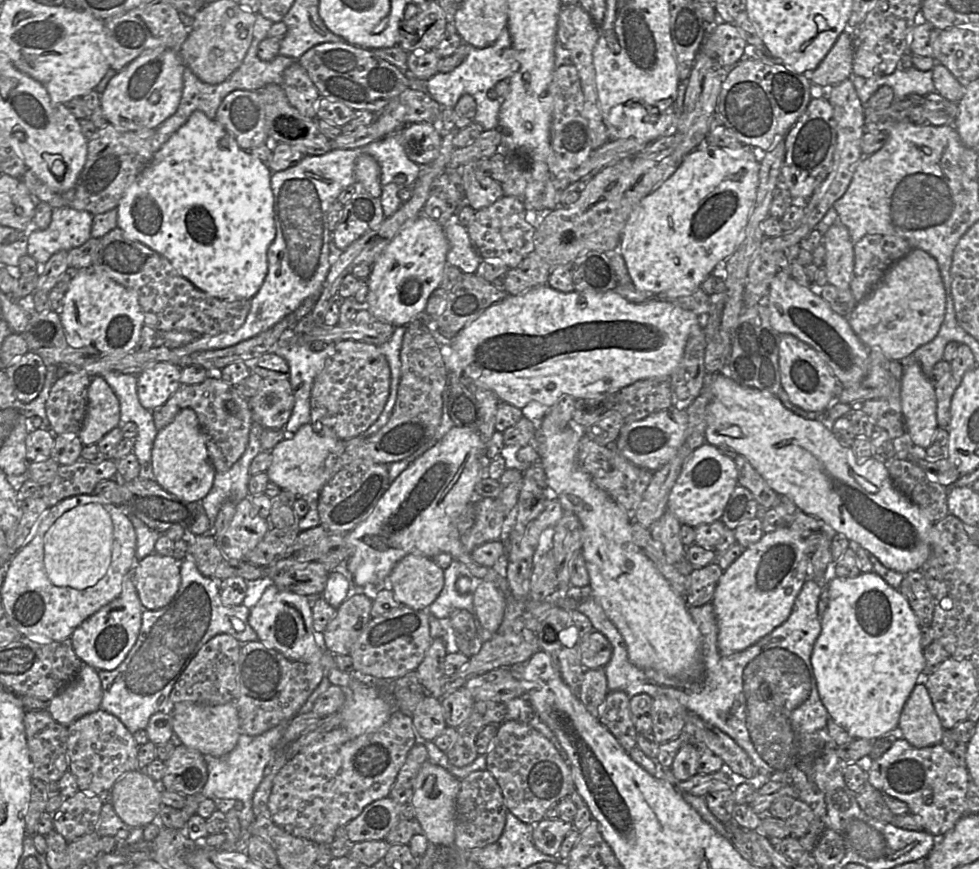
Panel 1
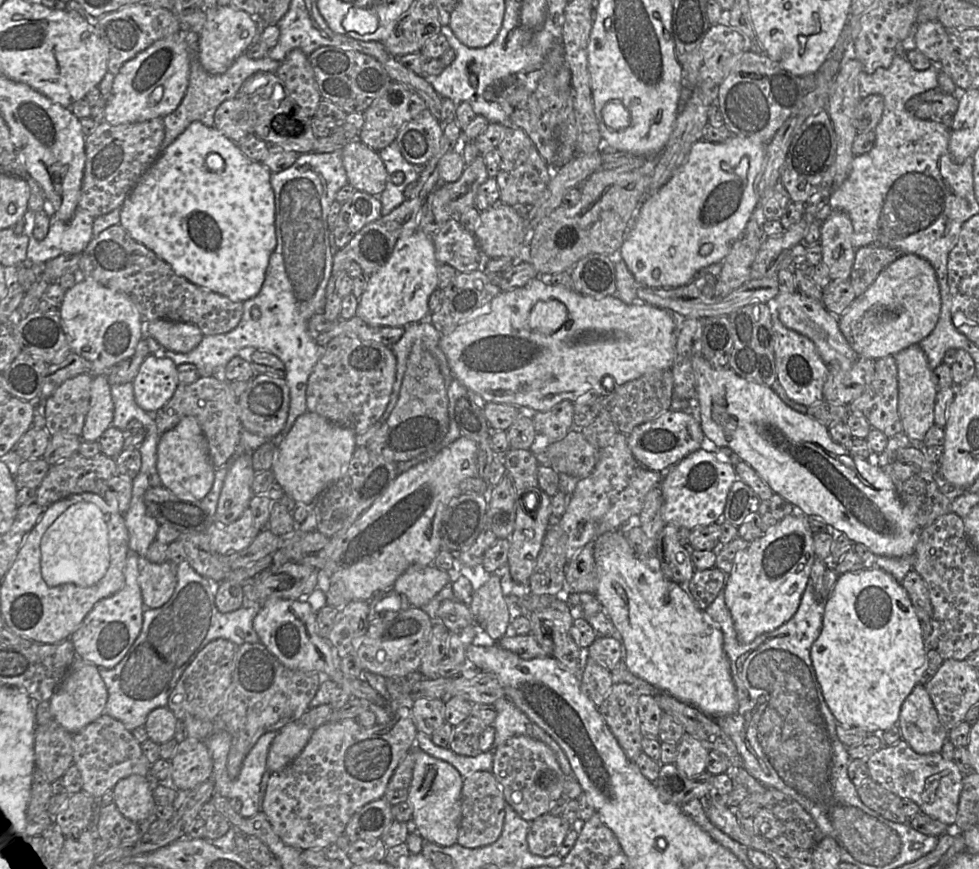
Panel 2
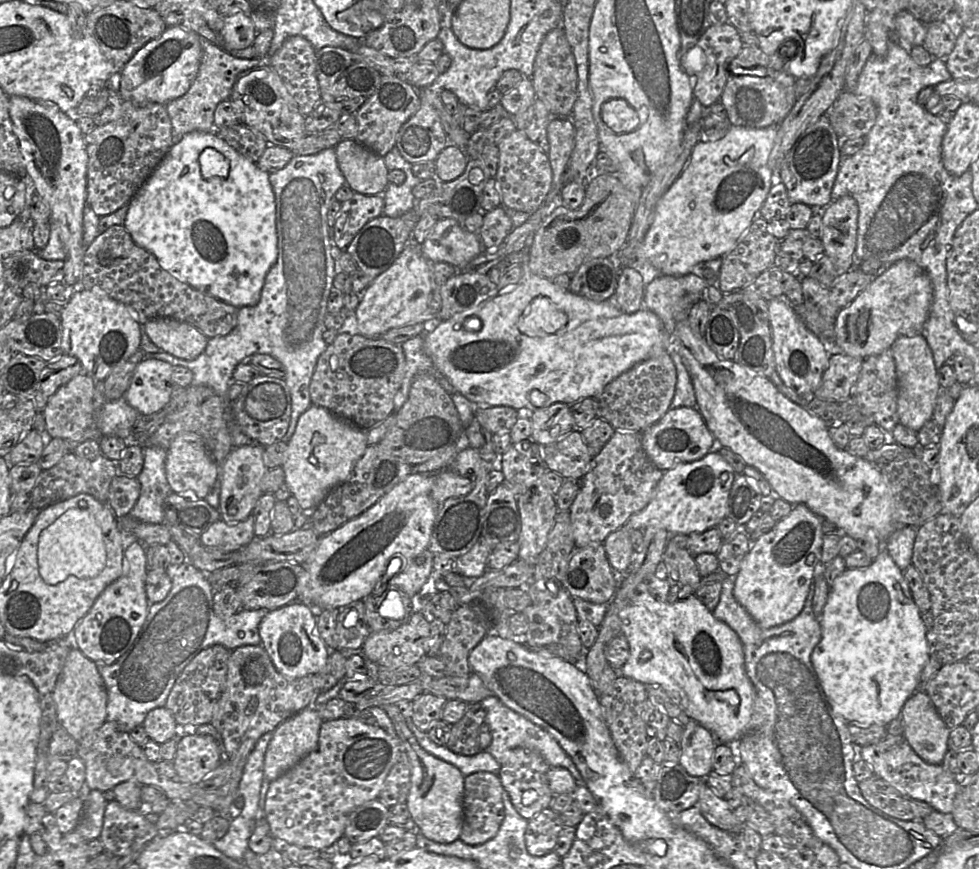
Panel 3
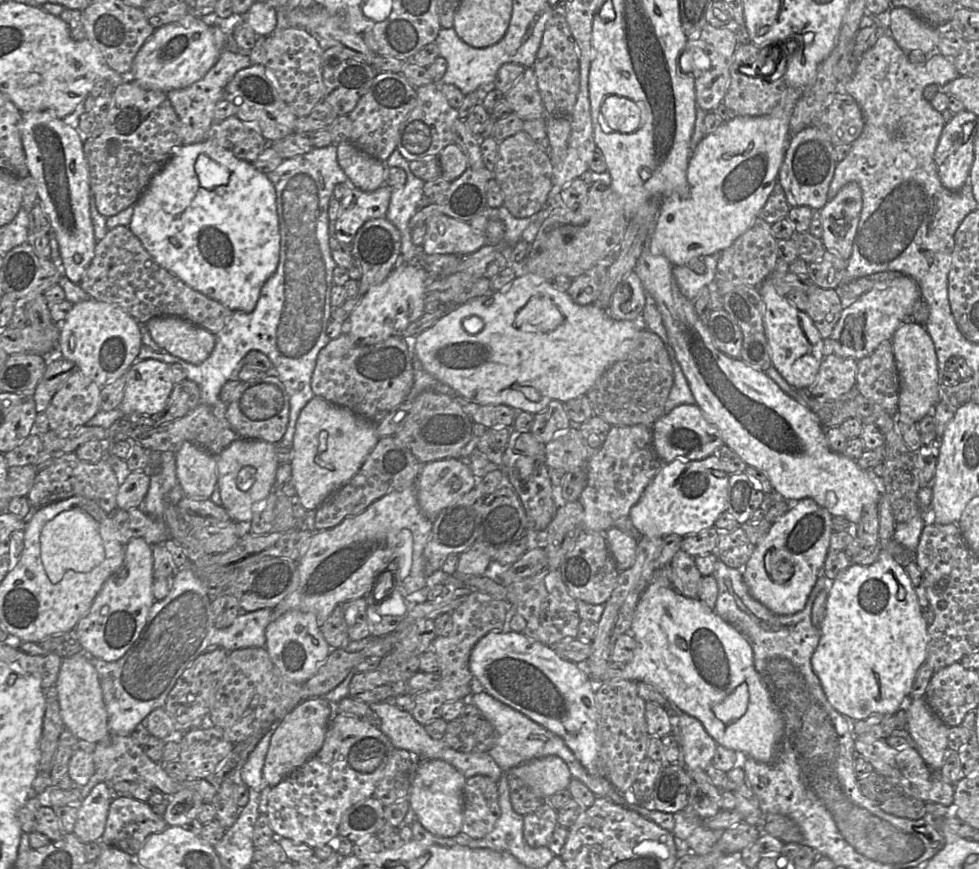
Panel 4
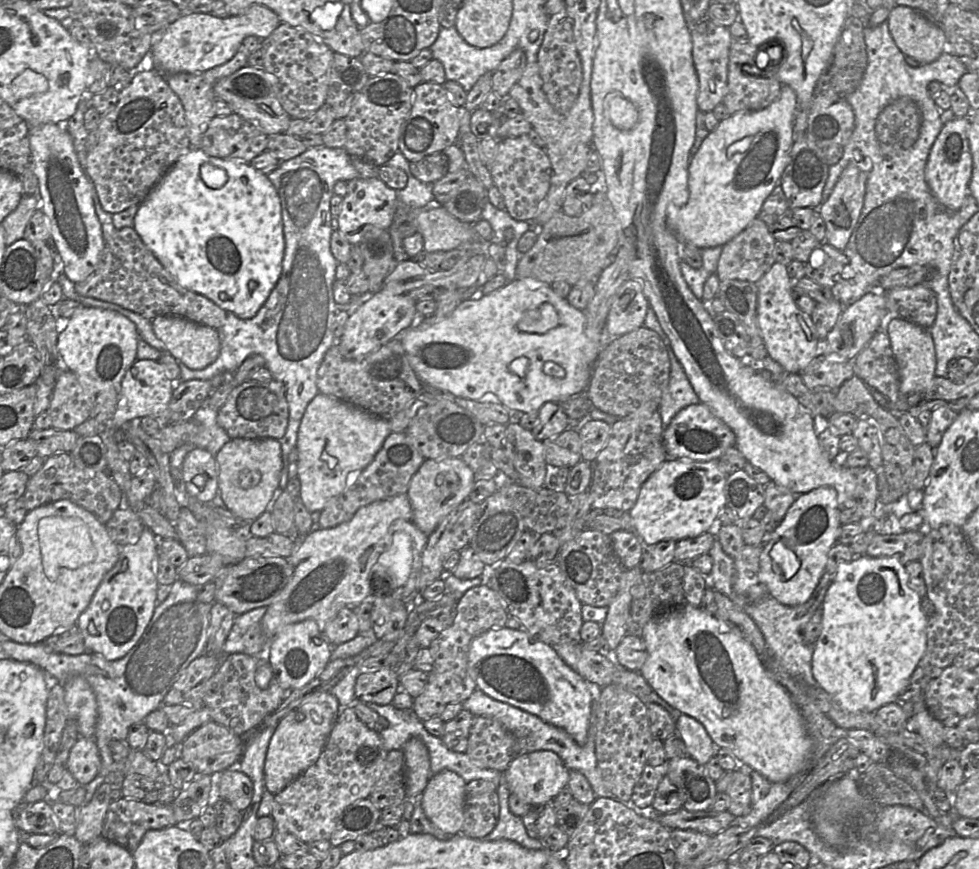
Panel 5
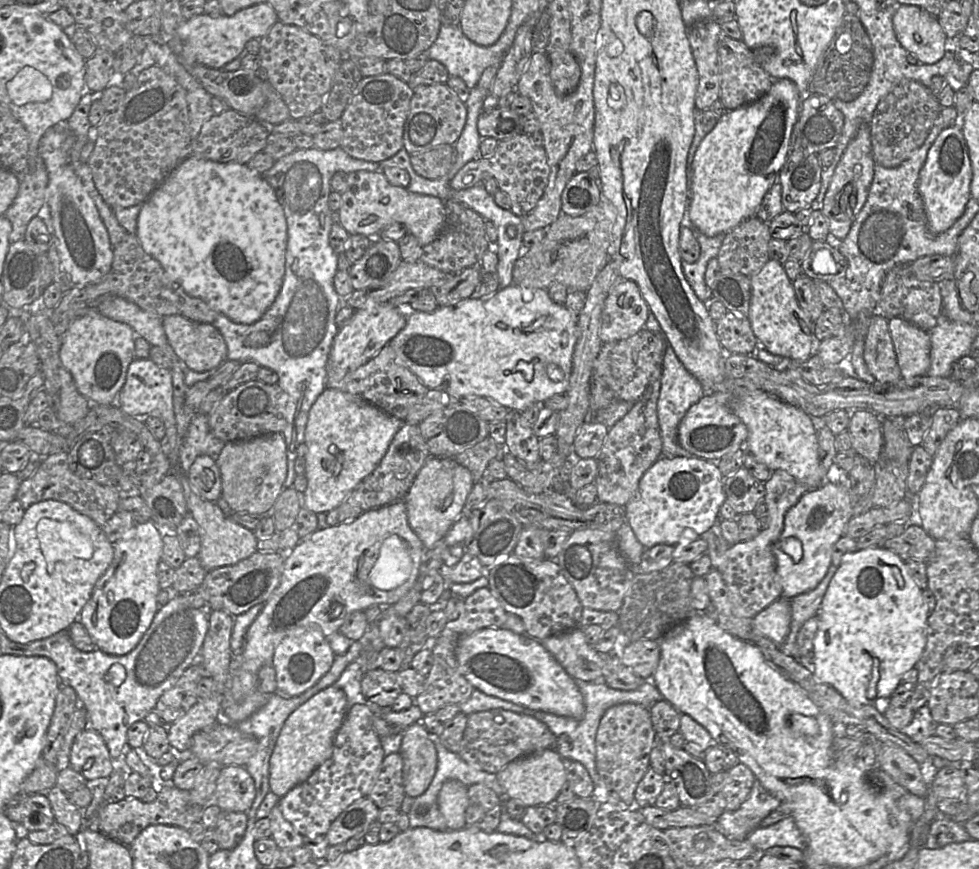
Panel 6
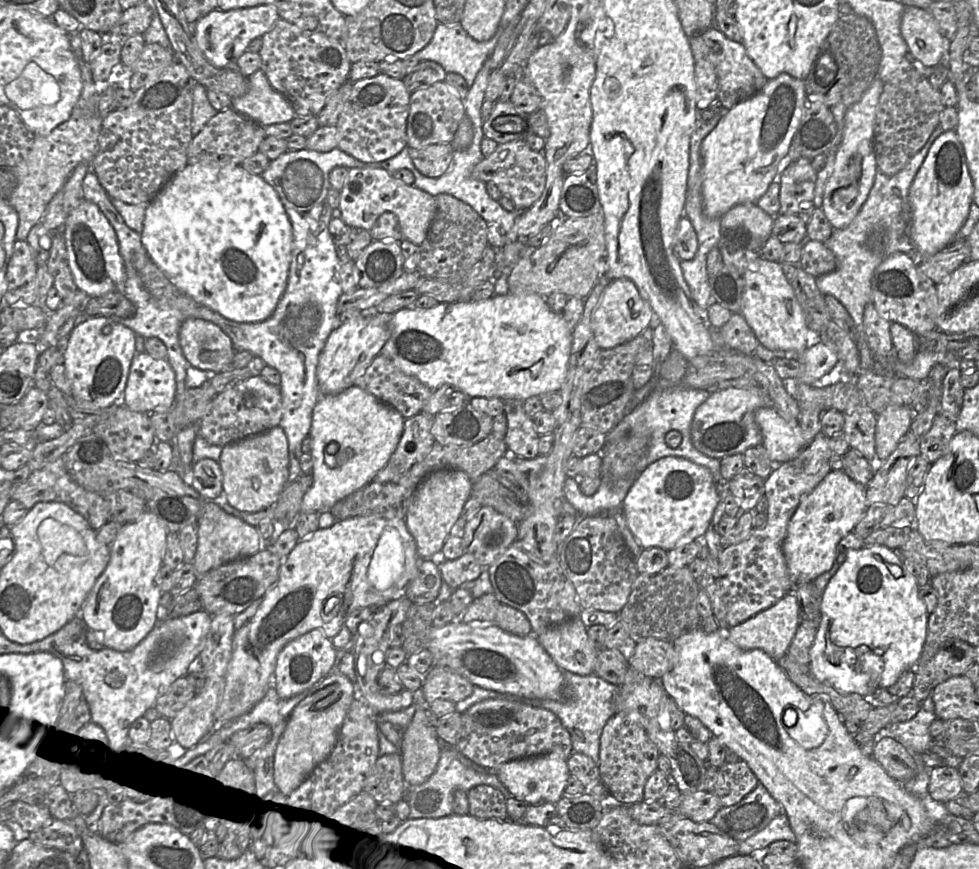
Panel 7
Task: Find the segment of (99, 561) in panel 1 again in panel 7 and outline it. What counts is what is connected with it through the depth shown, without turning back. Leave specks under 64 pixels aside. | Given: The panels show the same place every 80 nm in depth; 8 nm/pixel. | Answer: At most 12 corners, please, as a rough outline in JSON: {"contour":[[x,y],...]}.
{"contour":[[53,518],[37,535],[46,564],[86,550],[71,526]]}

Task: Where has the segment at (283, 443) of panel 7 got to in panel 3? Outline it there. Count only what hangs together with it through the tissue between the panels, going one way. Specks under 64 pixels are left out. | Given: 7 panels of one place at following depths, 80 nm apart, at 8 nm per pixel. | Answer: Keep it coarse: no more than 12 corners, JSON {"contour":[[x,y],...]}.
{"contour":[[264,446],[234,447],[219,466],[221,520],[252,514],[269,470]]}

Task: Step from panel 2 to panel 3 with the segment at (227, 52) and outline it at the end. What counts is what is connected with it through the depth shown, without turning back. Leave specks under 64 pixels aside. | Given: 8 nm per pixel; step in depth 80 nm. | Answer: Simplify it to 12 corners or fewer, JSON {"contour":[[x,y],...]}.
{"contour":[[244,12],[223,16],[219,33],[225,51],[253,45],[257,31]]}

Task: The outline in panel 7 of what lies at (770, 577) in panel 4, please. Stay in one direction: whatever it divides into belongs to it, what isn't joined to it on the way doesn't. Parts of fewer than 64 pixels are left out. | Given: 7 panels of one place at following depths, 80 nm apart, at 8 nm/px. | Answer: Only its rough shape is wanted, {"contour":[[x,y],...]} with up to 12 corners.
{"contour":[[831,470],[802,497],[782,551],[793,587],[832,568],[867,512],[866,487]]}

